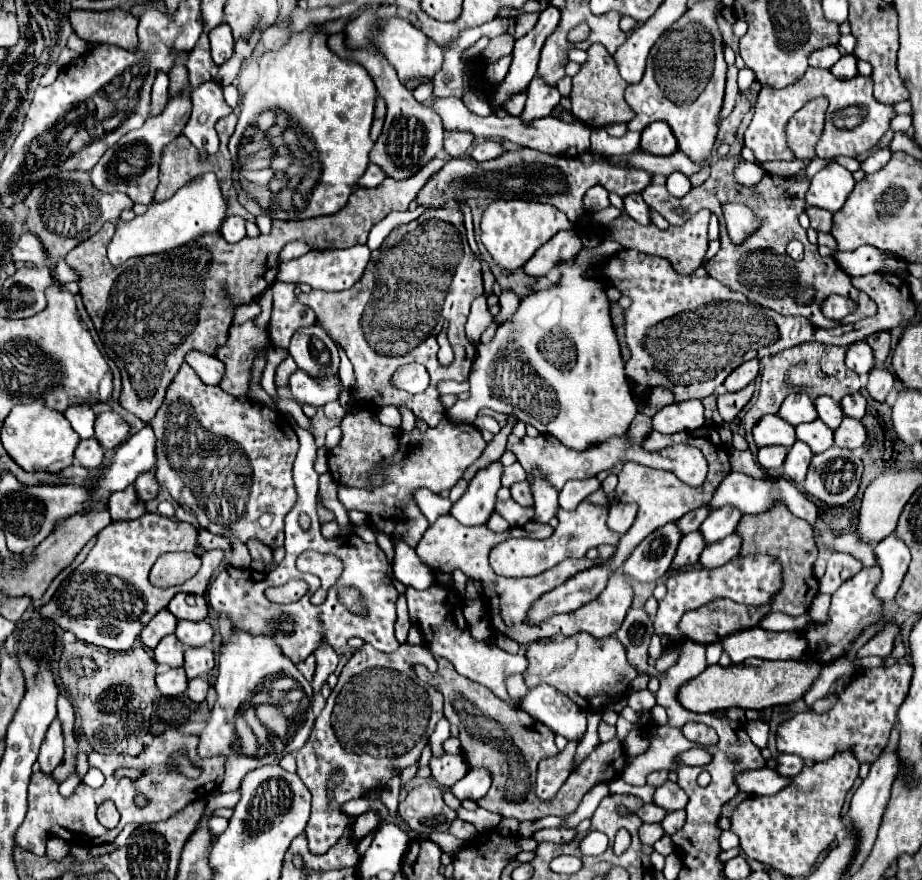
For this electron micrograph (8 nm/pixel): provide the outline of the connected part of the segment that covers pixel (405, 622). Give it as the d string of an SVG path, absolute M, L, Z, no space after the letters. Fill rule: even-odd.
M402 610L402 614L396 616L396 638L406 640L406 634L410 630L410 620L408 620L408 610Z

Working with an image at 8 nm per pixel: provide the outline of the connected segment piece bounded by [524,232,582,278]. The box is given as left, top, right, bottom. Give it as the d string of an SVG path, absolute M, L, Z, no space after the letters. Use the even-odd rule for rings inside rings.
M560 232L554 240L548 240L528 262L524 272L532 278L548 274L558 262L572 260L582 248L582 240L574 232Z

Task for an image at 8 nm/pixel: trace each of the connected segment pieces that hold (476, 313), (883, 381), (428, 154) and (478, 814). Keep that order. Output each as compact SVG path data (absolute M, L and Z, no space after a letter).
M476 298L472 302L470 316L468 316L468 322L466 322L466 336L468 336L468 340L478 344L480 342L480 334L492 324L492 320L494 320L494 316L490 314L490 310L486 306L486 298Z
M872 368L870 374L868 374L868 394L878 400L878 402L884 402L886 400L886 394L894 388L894 376L884 370L884 368Z
M342 34L328 36L328 48L332 52L336 52L340 58L354 60L360 66L364 66L366 72L370 74L370 78L374 80L378 94L386 102L386 122L384 122L380 138L376 140L374 148L370 150L370 162L384 168L384 172L394 180L402 180L402 178L418 172L418 168L422 168L422 164L428 164L428 160L432 160L444 146L444 128L442 128L440 116L426 104L418 102L412 96L412 92L406 90L404 84L400 84L398 76L394 76L394 68L390 68L390 64L386 64L386 60L378 60L378 56L374 56L374 52L354 52L354 50L346 48Z
M465 808L457 810L457 817L461 820L472 823L478 832L485 832L492 830L501 821L501 817L498 814L488 812L483 808L478 808L475 811L469 811Z

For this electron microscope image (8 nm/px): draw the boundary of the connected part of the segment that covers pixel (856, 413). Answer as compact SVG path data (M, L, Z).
M862 394L844 396L842 402L840 402L840 406L842 406L842 412L844 412L846 416L856 418L856 420L860 420L860 418L864 416L864 412L866 412L866 400L864 400Z

